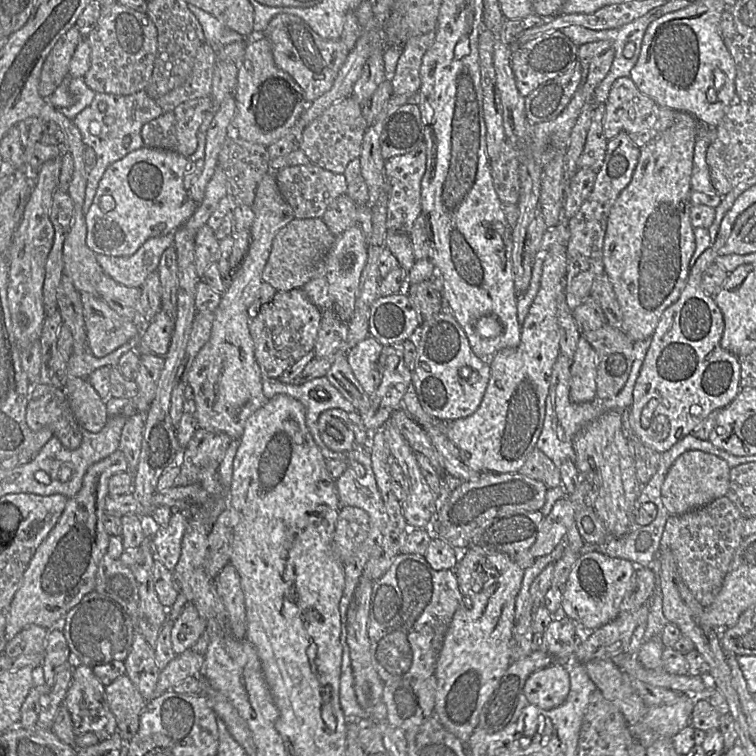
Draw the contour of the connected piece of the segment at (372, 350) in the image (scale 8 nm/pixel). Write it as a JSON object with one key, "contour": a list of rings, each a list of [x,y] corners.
{"contour":[[[368,336],[346,353],[355,378],[369,396],[377,390],[381,383],[377,363],[383,348],[376,339]]]}

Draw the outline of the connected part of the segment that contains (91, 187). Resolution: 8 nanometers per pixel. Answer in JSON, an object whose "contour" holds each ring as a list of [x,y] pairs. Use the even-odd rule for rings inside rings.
{"contour":[[[142,90],[124,96],[97,93],[90,105],[74,117],[73,122],[81,133],[83,143],[86,147],[91,147],[96,154],[96,161],[88,171],[86,178],[83,213],[86,213],[91,206],[99,181],[105,170],[114,162],[124,158],[128,153],[143,148],[142,127],[164,113],[162,108]],[[91,122],[97,122],[100,125],[98,135],[90,133]]]}

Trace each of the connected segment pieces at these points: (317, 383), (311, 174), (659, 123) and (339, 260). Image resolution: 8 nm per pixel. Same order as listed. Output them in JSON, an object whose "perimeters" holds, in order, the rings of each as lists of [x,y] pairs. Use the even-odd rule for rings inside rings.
{"perimeters":[[[[326,376],[313,379],[304,384],[284,384],[279,379],[264,378],[263,394],[270,399],[277,395],[286,395],[299,401],[305,409],[305,423],[326,459],[335,459],[335,451],[330,450],[322,441],[318,431],[318,418],[326,410],[338,408],[347,413],[356,411],[354,406],[331,385]]],[[[313,163],[289,166],[274,171],[276,184],[283,199],[291,206],[296,219],[321,218],[329,205],[346,193],[345,176],[323,169]]],[[[620,77],[613,82],[604,105],[603,132],[605,138],[610,141],[619,133],[625,132],[640,148],[671,127],[677,113],[683,112],[659,106],[650,97],[644,95],[630,77]]],[[[356,224],[335,237],[317,274],[303,285],[301,290],[321,311],[333,311],[342,322],[347,324],[356,308],[358,286],[367,257],[367,240],[359,225]]]]}

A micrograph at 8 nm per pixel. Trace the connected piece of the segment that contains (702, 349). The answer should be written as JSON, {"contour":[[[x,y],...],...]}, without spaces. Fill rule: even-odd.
{"contour":[[[709,247],[690,267],[687,283],[679,298],[664,310],[659,319],[635,382],[633,402],[630,407],[630,425],[639,441],[659,454],[666,452],[683,437],[691,434],[712,412],[719,412],[729,405],[741,390],[740,359],[721,347],[723,315],[713,296],[706,294],[701,286],[705,269],[714,262],[717,255]],[[650,400],[657,400],[658,405],[650,424],[643,426],[642,410]]]}

